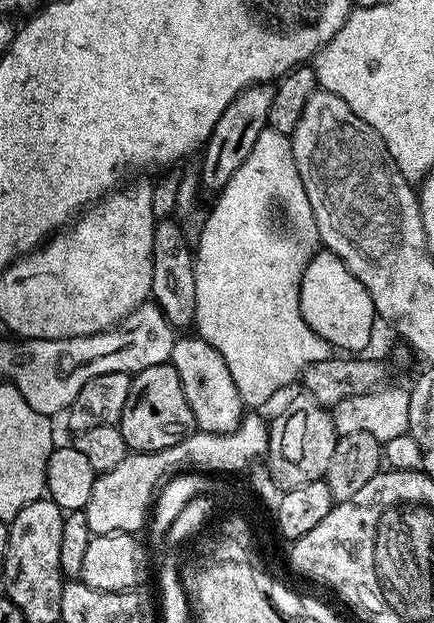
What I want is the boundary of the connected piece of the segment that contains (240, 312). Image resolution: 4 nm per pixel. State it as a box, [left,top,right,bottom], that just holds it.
[193,128,331,410]

